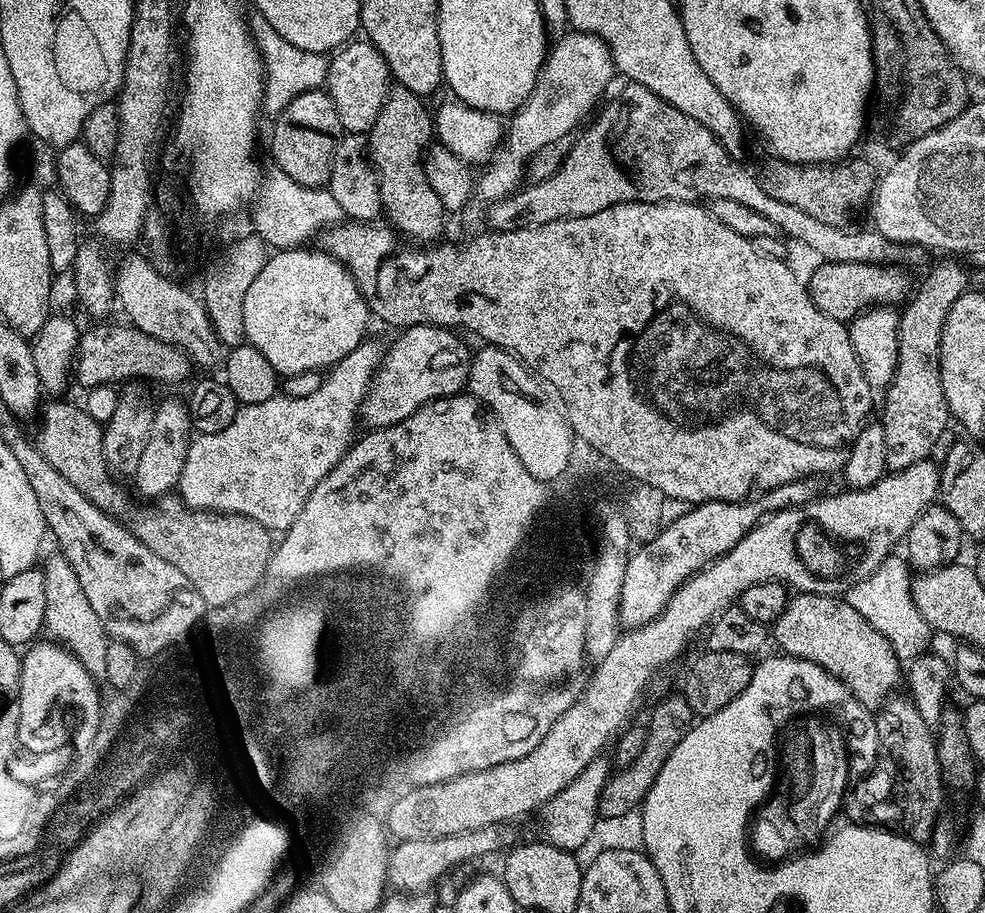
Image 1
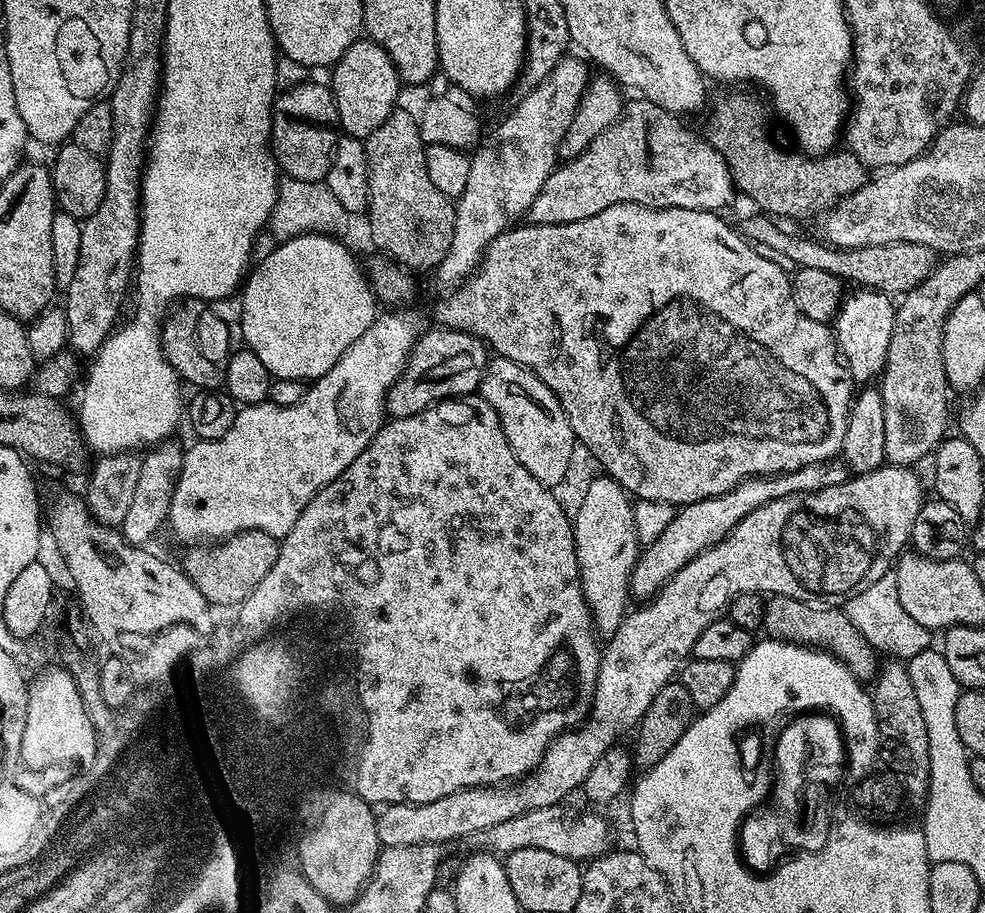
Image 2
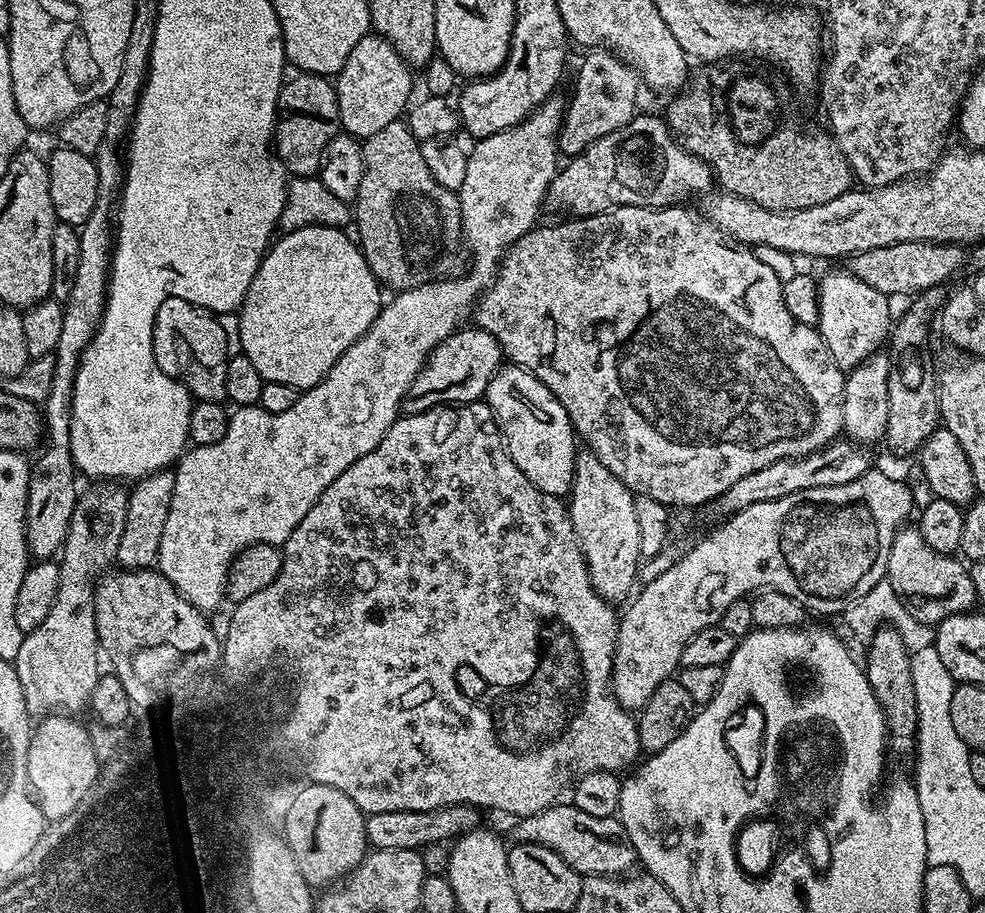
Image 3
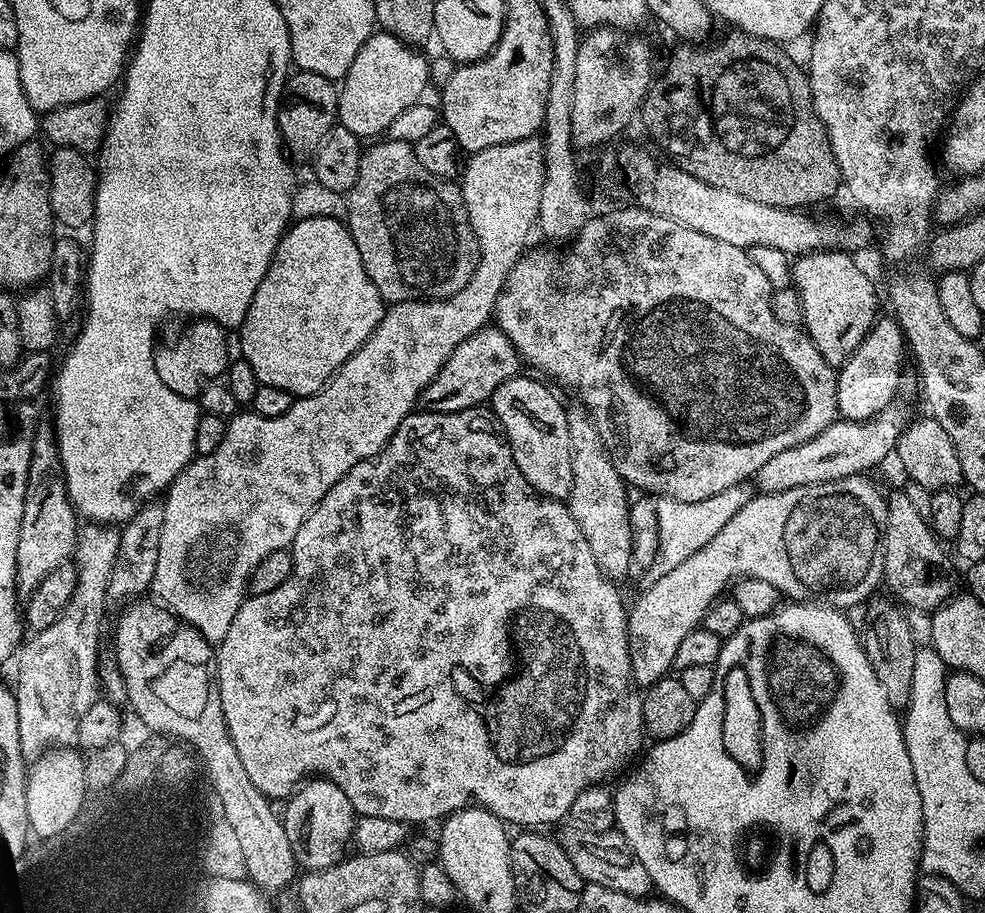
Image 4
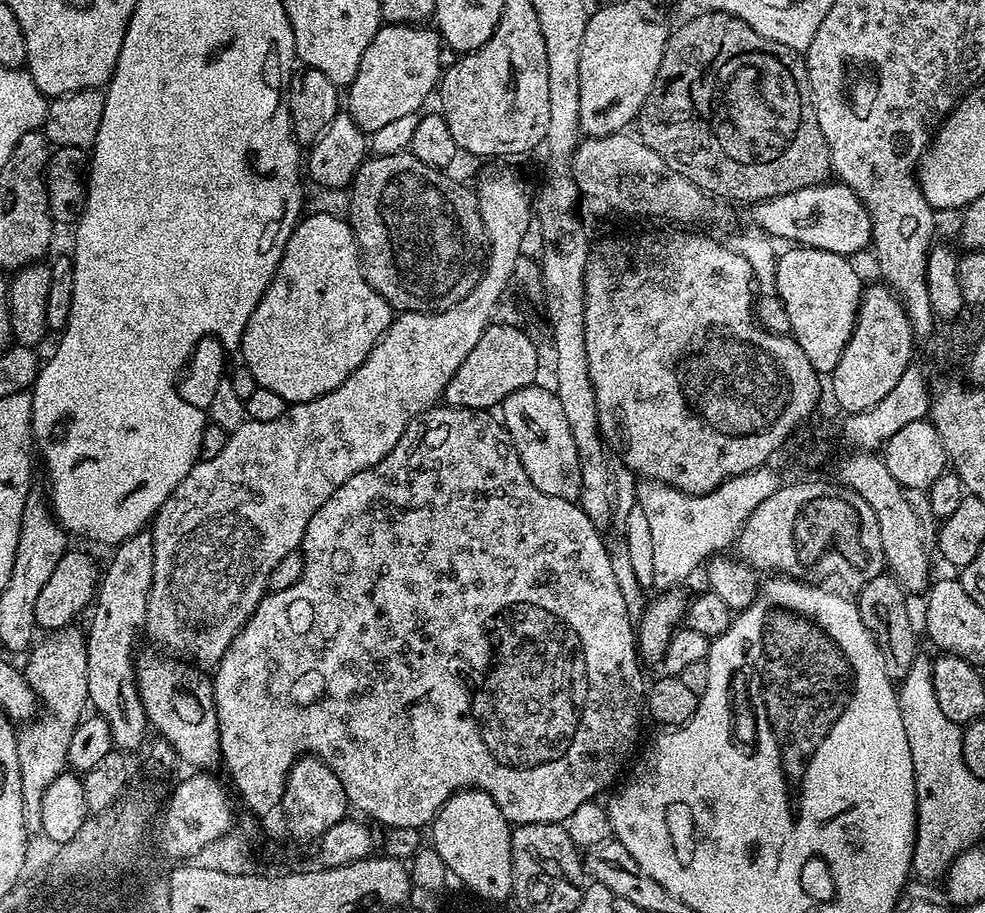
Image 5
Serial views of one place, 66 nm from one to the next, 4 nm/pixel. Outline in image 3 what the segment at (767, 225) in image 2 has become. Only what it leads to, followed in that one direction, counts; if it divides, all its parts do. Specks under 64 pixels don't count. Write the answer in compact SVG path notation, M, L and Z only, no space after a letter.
M907 240L849 257L848 270L884 295L892 298L898 295L915 297L926 289L941 287L942 282L954 275L967 260L967 251L961 245Z

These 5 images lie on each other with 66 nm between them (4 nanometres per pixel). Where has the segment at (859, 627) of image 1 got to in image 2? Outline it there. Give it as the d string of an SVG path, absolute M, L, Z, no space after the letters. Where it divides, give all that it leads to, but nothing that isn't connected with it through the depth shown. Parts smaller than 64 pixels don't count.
M769 595L764 606L763 631L769 637L787 640L790 644L802 644L831 652L862 682L871 681L878 671L877 649L868 643L846 612L839 607L817 606L798 602L798 598Z

